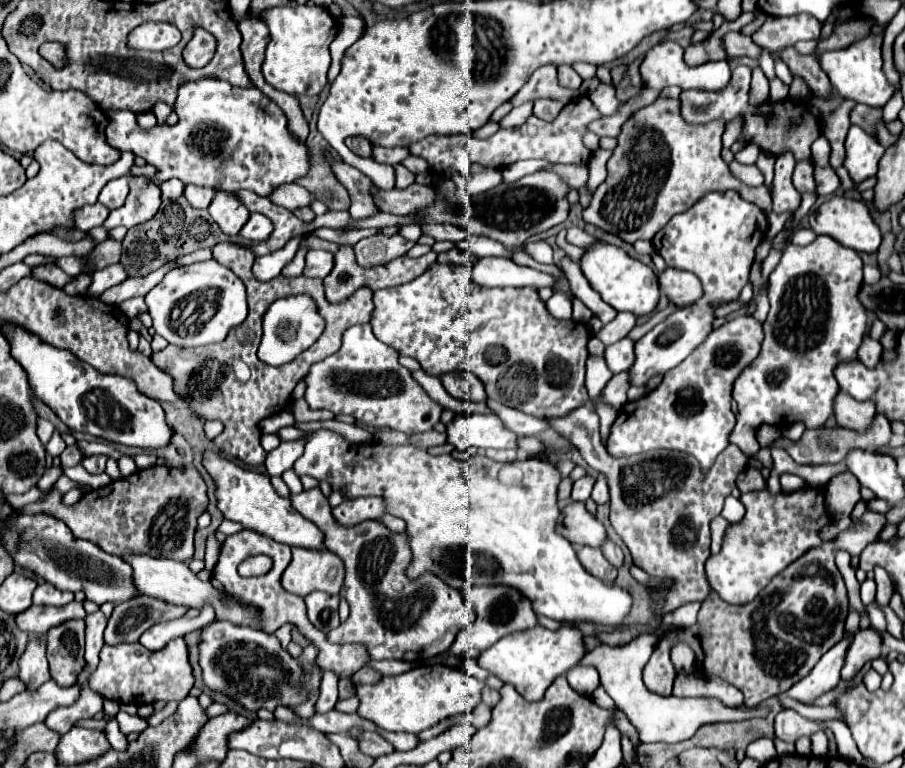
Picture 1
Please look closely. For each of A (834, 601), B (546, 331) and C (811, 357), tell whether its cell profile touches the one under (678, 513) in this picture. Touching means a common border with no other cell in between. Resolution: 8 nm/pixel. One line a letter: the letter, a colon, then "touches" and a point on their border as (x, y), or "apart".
A: touches (706, 596)
B: touches (567, 413)
C: touches (740, 448)

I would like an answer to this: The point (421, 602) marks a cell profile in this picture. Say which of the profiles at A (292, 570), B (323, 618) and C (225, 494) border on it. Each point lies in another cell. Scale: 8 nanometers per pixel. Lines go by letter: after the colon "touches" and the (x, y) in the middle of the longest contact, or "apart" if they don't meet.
A: touches (342, 563)
B: touches (334, 628)
C: touches (309, 519)

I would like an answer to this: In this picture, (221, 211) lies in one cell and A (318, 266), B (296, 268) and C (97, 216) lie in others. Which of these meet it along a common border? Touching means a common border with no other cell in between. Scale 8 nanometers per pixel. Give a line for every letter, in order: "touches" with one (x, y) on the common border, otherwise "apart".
A: apart
B: apart
C: apart

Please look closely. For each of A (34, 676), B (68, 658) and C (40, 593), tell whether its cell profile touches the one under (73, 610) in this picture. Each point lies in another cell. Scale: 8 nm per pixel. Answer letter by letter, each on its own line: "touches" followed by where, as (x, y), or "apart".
A: touches (37, 635)
B: touches (62, 623)
C: touches (52, 605)

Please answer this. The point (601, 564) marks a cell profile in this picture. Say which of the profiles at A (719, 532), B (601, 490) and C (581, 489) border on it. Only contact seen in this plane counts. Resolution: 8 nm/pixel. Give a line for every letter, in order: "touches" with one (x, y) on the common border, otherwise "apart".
A: apart
B: apart
C: apart

